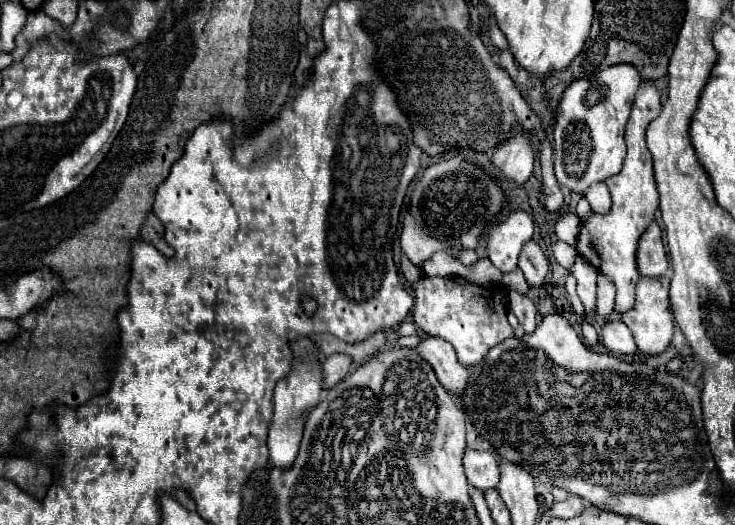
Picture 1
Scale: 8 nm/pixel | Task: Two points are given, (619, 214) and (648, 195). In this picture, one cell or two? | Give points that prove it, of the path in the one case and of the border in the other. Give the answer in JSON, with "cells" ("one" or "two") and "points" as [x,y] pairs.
{"cells":"one","points":[[625,212]]}

